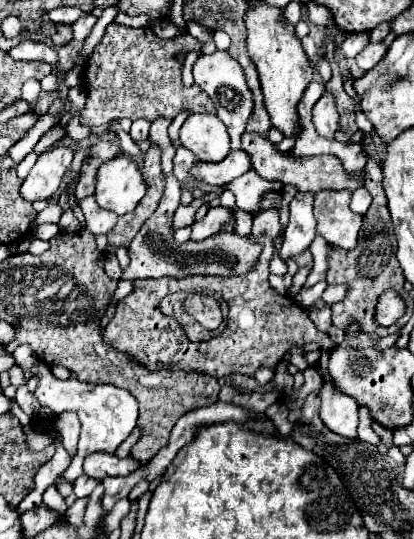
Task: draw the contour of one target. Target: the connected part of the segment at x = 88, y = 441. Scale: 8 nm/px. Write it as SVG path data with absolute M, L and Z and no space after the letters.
M36 362L32 374L38 378L36 398L40 406L50 408L54 414L62 412L76 412L80 418L80 442L77 445L77 454L72 458L69 467L59 475L59 478L74 483L83 474L83 461L92 452L114 452L120 442L124 442L136 426L138 418L138 402L128 394L128 390L116 388L112 384L84 384L76 378L58 380L52 376L50 368L43 362Z

